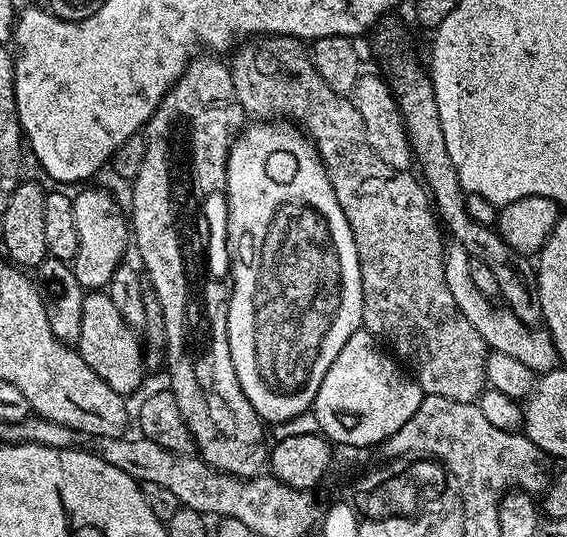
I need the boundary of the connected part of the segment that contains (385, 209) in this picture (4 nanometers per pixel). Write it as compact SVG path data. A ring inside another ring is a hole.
M273 35L263 36L261 41L262 45L257 45L257 40L250 39L233 50L234 61L229 62L232 87L236 87L238 101L251 118L262 123L271 119L289 119L305 130L317 149L318 158L344 211L344 219L348 219L356 239L364 291L363 326L379 342L385 343L399 362L409 366L423 394L473 402L482 385L484 389L487 384L488 346L480 331L476 331L476 327L464 319L460 307L456 307L456 299L452 299L452 291L448 291L448 283L444 283L444 229L432 208L423 182L417 176L414 178L413 172L388 167L388 163L384 163L376 151L372 151L360 111L356 111L349 96L332 91L332 87L324 83L307 50L306 53L302 50L305 49L303 42Z

